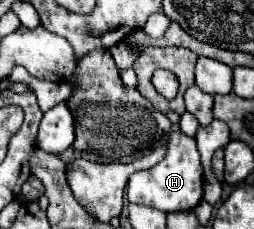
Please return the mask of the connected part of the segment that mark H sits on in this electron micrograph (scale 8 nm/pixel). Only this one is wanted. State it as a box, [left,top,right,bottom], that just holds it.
[126,131,204,213]

